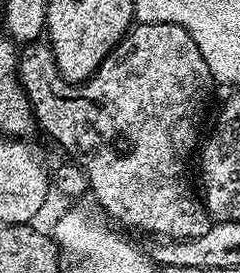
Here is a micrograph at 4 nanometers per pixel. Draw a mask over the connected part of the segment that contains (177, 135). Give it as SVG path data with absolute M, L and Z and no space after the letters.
M134 23L133 27L125 33L125 37L118 42L103 63L97 67L97 71L88 80L82 80L80 84L72 84L61 76L60 70L53 57L53 49L45 42L33 42L29 48L20 53L19 75L21 84L25 88L27 98L33 103L33 119L41 128L62 148L70 152L72 159L85 171L89 179L89 192L97 200L102 211L110 221L118 220L125 228L134 228L137 232L150 232L153 238L168 238L170 240L190 240L199 238L199 234L207 234L211 223L211 217L204 203L199 199L198 193L189 185L189 152L196 153L199 148L199 136L197 140L197 123L205 112L205 103L209 100L209 87L214 87L215 81L211 70L207 70L207 62L203 62L203 54L199 54L199 46L187 30L178 24L143 24Z

